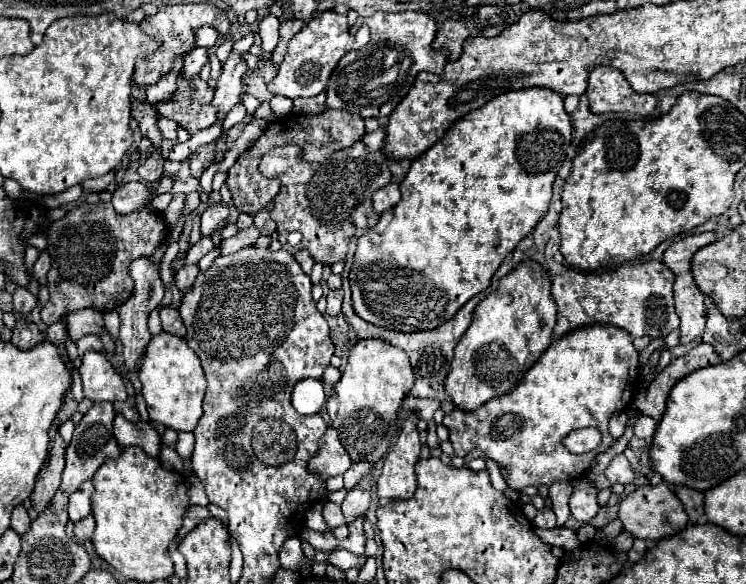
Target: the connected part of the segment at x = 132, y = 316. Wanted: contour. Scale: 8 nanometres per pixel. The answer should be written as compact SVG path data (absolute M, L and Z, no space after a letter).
M139 257L139 261L133 261L131 263L131 279L135 283L135 289L133 289L133 295L131 299L127 299L121 307L119 307L119 319L121 319L121 333L117 337L117 343L115 343L115 351L113 355L109 355L107 351L99 349L101 353L105 353L115 371L117 373L125 373L127 379L129 379L129 373L137 371L137 361L143 357L143 351L151 339L151 333L149 333L149 313L153 309L159 307L161 299L163 299L163 283L159 279L159 263L153 263L151 257Z

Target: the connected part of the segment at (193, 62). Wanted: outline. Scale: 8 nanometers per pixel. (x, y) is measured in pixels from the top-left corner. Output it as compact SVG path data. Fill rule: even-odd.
M197 47L197 49L189 51L189 53L185 55L185 63L183 63L181 75L183 75L183 77L193 77L193 75L197 75L207 61L209 61L209 59L207 59L207 49Z

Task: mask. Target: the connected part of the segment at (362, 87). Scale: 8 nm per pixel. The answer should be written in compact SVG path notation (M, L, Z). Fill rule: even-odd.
M379 11L367 19L359 17L355 27L361 25L369 27L371 39L363 49L345 53L335 73L331 73L327 85L327 107L345 109L349 113L359 113L361 117L375 117L385 121L399 105L399 101L409 93L411 85L415 83L415 77L421 71L443 71L447 63L447 51L431 47L437 33L437 23L427 13Z

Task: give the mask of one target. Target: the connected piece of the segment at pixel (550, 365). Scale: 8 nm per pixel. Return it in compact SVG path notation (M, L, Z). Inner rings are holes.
M587 325L583 329L573 329L571 333L555 339L549 349L539 357L539 361L523 375L523 381L507 395L499 395L475 411L453 409L445 415L443 425L449 429L449 439L459 457L467 457L469 451L481 449L499 467L507 469L507 485L515 491L535 485L551 485L555 481L575 481L585 477L591 461L613 445L609 435L609 417L617 411L625 411L631 405L639 383L639 353L633 347L633 339L625 329L613 325ZM581 427L601 429L601 443L591 453L575 455L567 451L563 439Z

